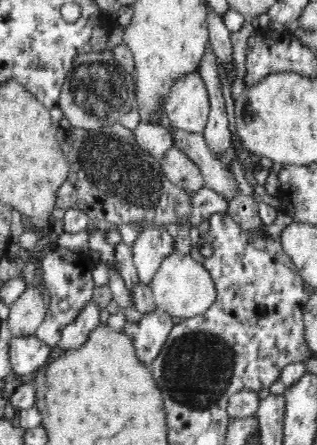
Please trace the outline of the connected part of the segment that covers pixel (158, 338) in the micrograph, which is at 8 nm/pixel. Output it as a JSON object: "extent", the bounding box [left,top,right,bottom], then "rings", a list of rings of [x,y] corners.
{"extent":[132,309,174,369],"rings":[[[159,309],[146,313],[132,334],[138,358],[150,369],[151,362],[159,355],[169,332],[174,326],[172,316]]]}

